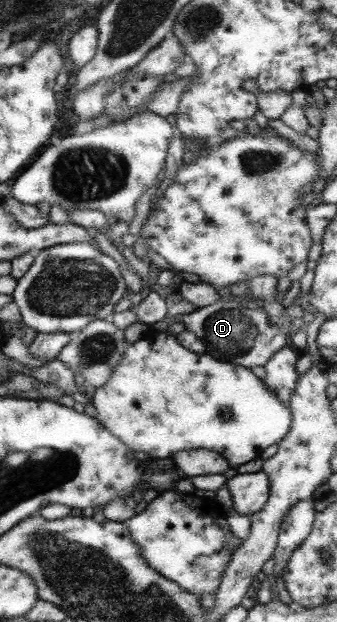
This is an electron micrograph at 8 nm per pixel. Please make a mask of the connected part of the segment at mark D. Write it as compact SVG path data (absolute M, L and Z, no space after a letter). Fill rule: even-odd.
M220 298L210 305L194 308L190 313L175 315L173 322L180 322L188 332L193 332L204 344L208 356L249 369L264 366L274 352L289 345L285 332L271 324L263 310L241 307L231 298Z

